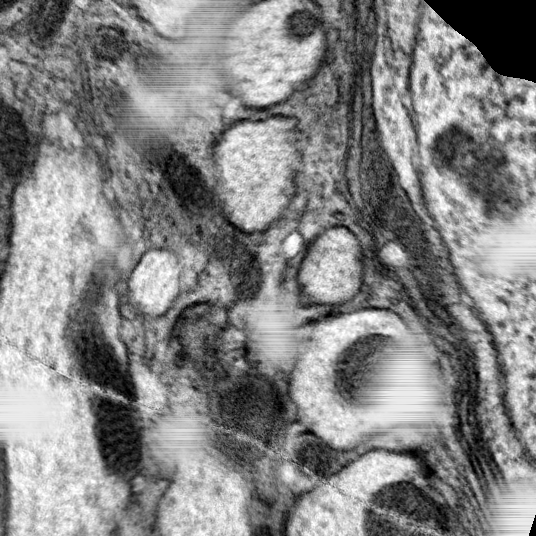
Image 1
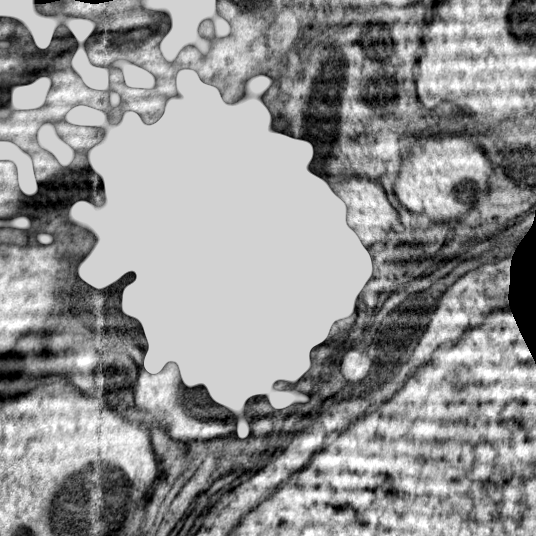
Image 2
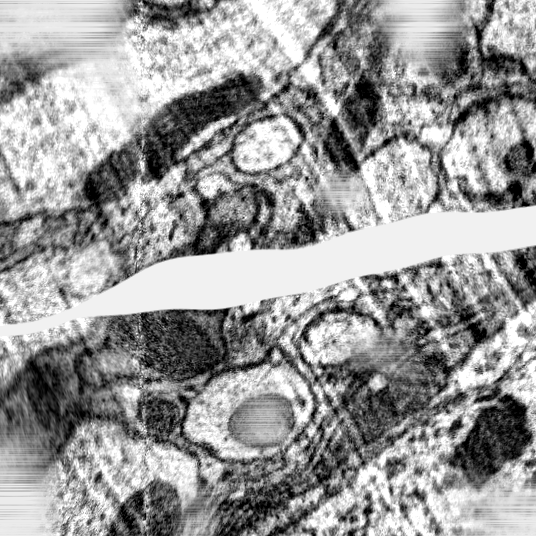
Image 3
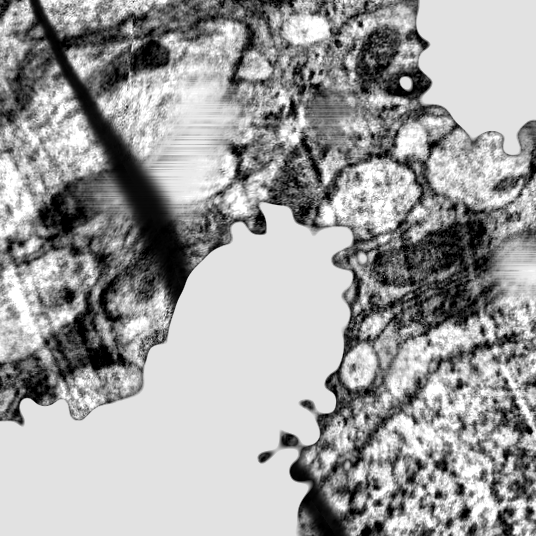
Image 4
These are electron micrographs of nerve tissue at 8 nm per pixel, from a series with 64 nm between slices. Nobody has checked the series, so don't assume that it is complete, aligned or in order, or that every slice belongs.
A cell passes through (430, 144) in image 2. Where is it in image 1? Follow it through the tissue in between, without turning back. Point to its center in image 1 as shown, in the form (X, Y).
(276, 45)

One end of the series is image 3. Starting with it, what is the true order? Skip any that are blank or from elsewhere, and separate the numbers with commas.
3, 1, 2, 4

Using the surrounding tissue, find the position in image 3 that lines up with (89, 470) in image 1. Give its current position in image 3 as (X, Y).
(76, 166)

